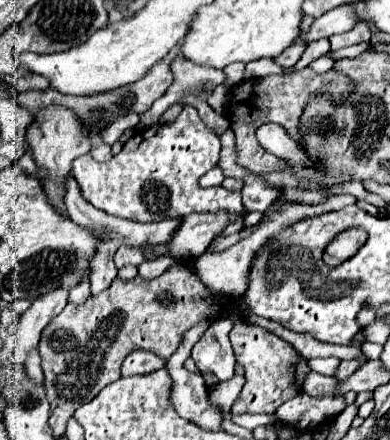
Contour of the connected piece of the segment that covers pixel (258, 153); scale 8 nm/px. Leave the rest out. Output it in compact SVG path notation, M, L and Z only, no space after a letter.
M303 69L289 75L269 75L269 77L243 80L232 89L227 117L231 119L231 129L235 131L237 137L237 163L255 175L267 175L269 171L285 171L285 159L279 159L273 153L265 151L259 145L255 131L263 123L277 123L287 131L287 135L293 141L297 141L301 139L301 135L297 135L297 127L301 125L299 119L313 93L325 92L332 101L343 102L354 90L354 84L346 75L334 70L317 74L313 69Z

